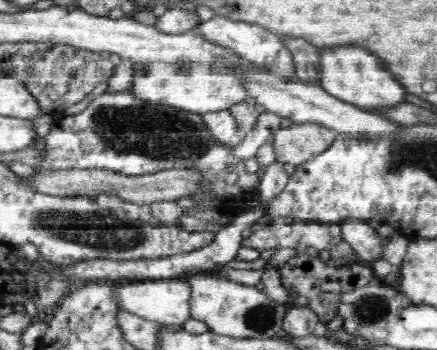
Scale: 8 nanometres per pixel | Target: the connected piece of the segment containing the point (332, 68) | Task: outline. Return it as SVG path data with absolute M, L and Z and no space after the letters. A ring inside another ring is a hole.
M333 47L318 48L318 50L321 57L322 74L319 84L329 96L335 96L341 101L371 112L405 103L406 93L401 83L395 81L395 77L391 77L391 73L387 73L387 69L383 69L383 65L379 65L379 61L375 61L375 57L367 53L367 49Z

